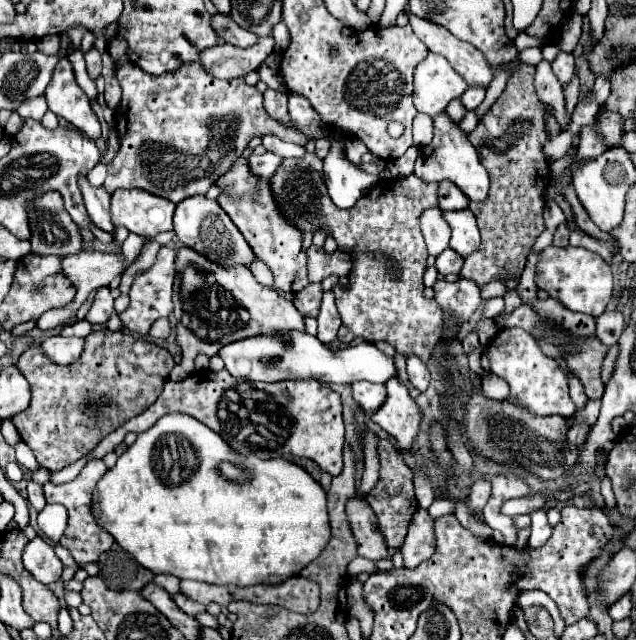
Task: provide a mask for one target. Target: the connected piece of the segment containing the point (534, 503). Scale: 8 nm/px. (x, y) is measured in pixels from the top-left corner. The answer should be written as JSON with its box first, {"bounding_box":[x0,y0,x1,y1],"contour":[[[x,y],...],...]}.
{"bounding_box":[500,494,546,518],"contour":[[[534,494],[534,496],[528,496],[528,498],[512,498],[512,500],[506,500],[502,504],[500,512],[510,516],[510,518],[520,516],[520,514],[532,514],[534,510],[544,508],[544,502],[546,502],[546,498],[540,496],[540,494]]]}

